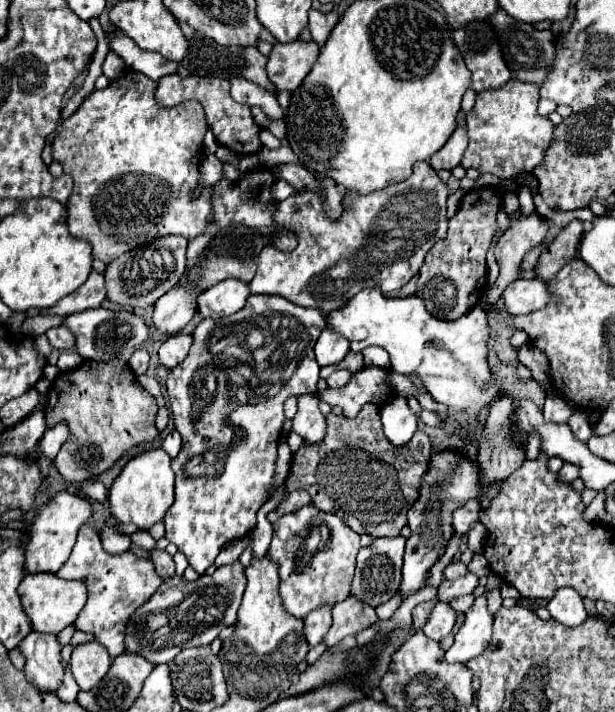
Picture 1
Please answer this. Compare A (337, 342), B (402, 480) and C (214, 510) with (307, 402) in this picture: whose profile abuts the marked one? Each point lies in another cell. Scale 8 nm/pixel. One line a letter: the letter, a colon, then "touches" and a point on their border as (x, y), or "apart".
A: apart
B: touches (325, 431)
C: touches (307, 393)

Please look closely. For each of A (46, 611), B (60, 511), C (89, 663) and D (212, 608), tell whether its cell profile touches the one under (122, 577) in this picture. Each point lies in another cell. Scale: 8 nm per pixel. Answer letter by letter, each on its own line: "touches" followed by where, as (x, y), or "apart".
A: touches (83, 584)
B: touches (73, 547)
C: touches (104, 647)
D: touches (134, 612)

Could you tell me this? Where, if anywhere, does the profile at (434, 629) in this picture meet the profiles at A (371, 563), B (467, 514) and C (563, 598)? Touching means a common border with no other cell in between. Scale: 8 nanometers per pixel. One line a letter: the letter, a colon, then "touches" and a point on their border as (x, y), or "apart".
A: apart
B: apart
C: apart

